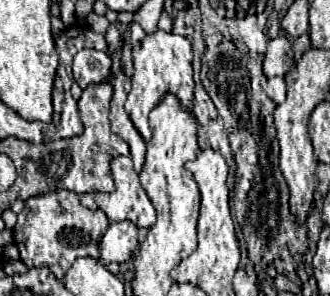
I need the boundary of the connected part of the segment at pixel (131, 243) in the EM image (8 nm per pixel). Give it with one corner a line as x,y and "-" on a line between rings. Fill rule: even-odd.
115,222
107,228
99,242
99,260
103,266
117,262
123,264
131,260
135,254
139,242
137,242
137,226
131,222

